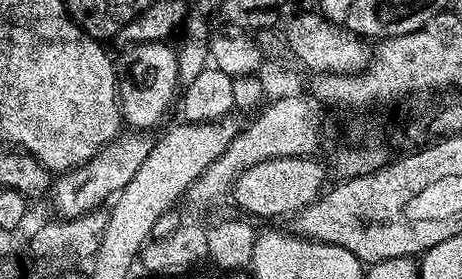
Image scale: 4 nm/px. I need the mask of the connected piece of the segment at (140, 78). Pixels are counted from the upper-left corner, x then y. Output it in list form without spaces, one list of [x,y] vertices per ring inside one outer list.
[[[147,41],[125,48],[124,54],[120,58],[115,58],[116,95],[120,103],[120,116],[125,126],[136,131],[155,130],[155,125],[167,115],[168,108],[171,105],[173,108],[181,80],[176,49],[170,46],[171,44],[163,41]]]

